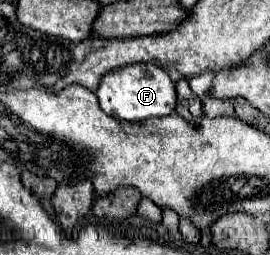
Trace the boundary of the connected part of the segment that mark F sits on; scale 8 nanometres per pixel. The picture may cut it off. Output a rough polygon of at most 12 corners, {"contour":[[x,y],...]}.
{"contour":[[155,63],[123,65],[99,83],[107,115],[167,117],[175,83]]}

